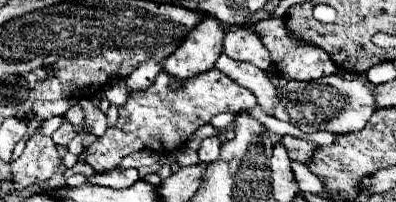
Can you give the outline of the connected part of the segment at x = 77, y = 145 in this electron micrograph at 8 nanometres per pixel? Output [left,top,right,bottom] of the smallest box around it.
[67,130,89,156]

